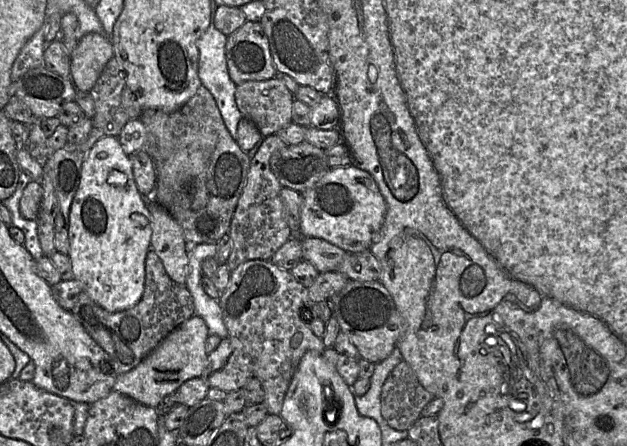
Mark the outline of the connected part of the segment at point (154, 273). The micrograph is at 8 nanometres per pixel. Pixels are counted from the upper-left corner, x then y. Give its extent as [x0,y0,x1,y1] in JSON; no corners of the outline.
[71,249,195,374]

